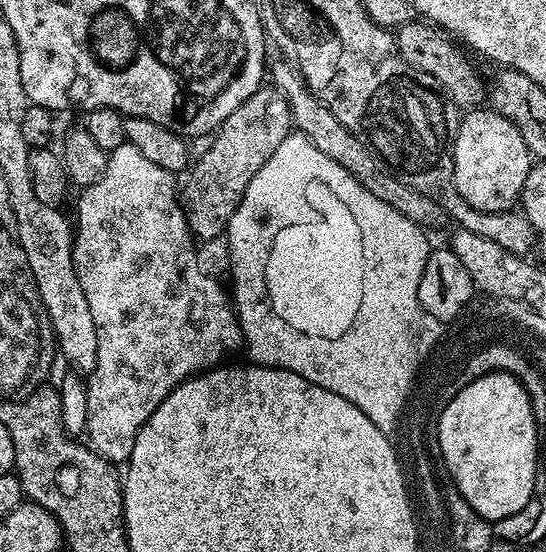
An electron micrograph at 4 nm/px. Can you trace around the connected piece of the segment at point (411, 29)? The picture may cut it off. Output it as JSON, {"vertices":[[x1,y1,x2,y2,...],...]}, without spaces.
{"vertices":[[408,20,398,23,394,31,395,43,399,49,399,57,413,68,433,76,437,84,441,84,443,93,455,101,460,108,475,108,485,98,485,82,475,71,475,66,466,58,464,47,458,41,452,40,442,29,436,28,427,20]]}

